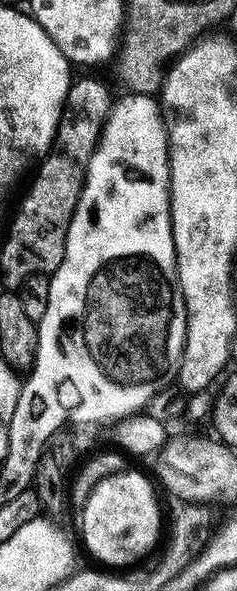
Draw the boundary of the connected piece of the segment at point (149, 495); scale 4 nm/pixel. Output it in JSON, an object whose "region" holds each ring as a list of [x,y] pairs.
{"region":[[[133,470],[112,474],[112,478],[104,478],[104,482],[100,482],[88,494],[88,502],[80,510],[82,540],[87,550],[102,563],[99,565],[122,570],[125,564],[134,564],[153,550],[158,540],[158,531],[161,528],[163,531],[164,520],[162,524],[158,496],[154,493],[155,485],[151,477],[147,476]]]}

